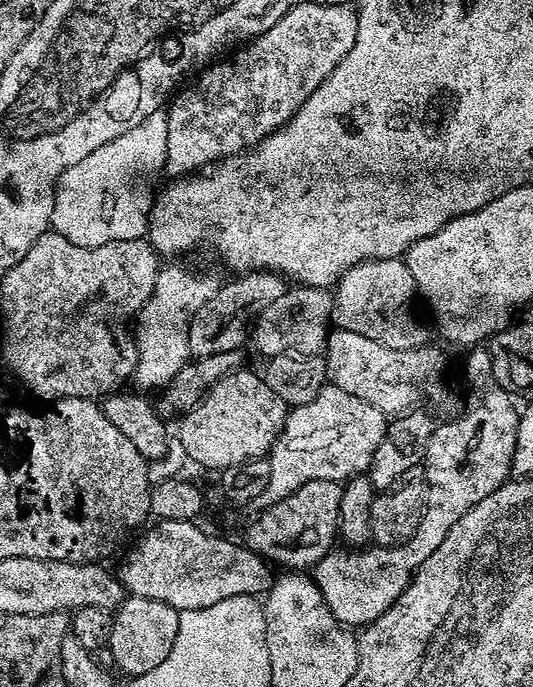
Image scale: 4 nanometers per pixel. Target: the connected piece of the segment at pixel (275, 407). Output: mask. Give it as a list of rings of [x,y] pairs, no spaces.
[[[249,370],[232,372],[222,378],[208,392],[200,403],[195,404],[190,411],[183,413],[180,424],[180,444],[184,452],[196,464],[204,468],[223,470],[242,463],[243,460],[258,460],[267,457],[280,438],[280,431],[284,429],[286,405],[270,386],[266,386],[263,375],[256,376]]]

